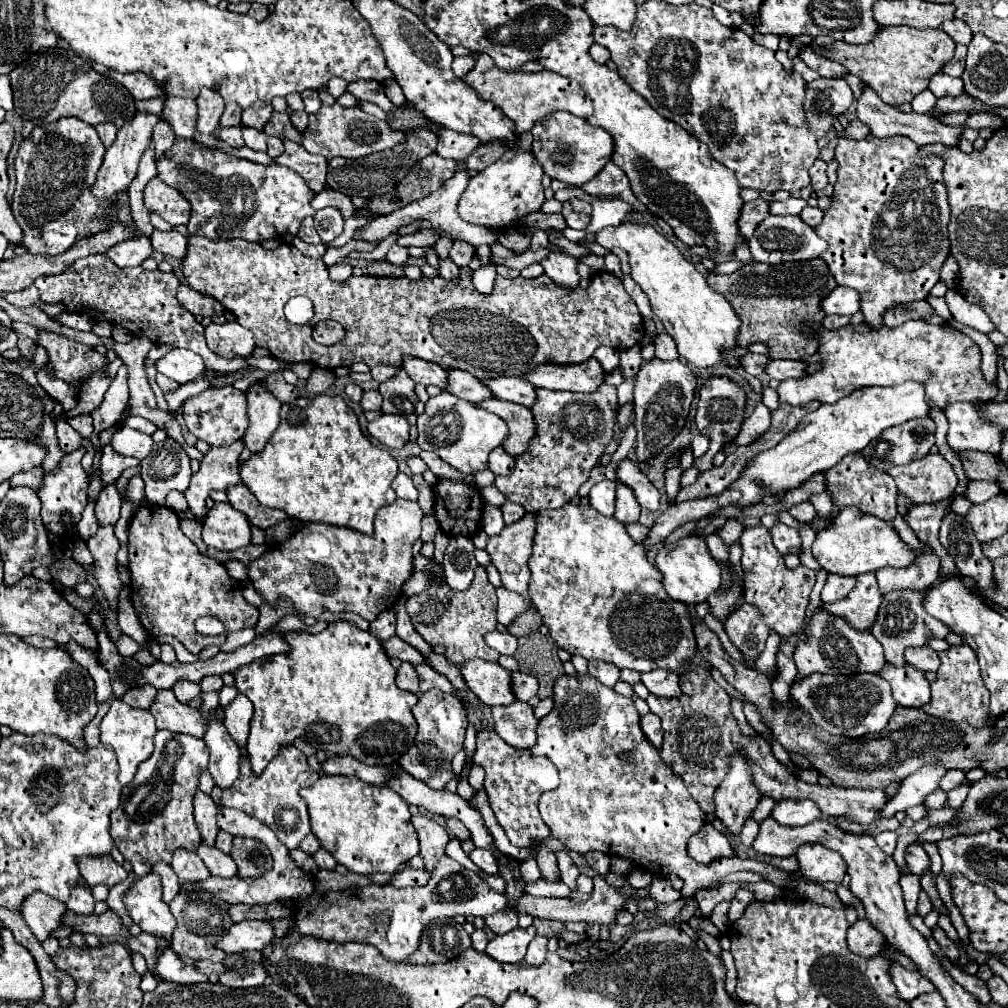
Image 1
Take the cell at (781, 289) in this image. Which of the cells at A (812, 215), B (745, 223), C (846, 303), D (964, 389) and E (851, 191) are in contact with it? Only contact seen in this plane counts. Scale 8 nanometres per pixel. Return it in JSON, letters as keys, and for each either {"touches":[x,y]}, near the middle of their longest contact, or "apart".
{"A":"apart","B":"apart","C":{"touches":[826,297]},"D":{"touches":[818,340]},"E":{"touches":[829,270]}}

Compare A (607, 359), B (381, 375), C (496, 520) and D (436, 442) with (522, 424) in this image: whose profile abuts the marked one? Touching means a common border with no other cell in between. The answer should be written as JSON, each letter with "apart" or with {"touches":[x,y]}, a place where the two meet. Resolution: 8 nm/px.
{"A":"apart","B":"apart","C":"apart","D":{"touches":[499,418]}}

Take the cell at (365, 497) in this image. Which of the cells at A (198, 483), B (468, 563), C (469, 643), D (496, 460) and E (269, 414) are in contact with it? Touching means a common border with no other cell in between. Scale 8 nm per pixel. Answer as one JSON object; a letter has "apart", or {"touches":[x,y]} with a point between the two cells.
{"A":{"touches":[239,473]},"B":"apart","C":"apart","D":"apart","E":{"touches":[272,432]}}

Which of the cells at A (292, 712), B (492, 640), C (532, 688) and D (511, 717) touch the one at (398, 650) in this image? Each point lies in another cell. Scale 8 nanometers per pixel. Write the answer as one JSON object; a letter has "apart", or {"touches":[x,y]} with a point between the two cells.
{"A":{"touches":[385,651]},"B":"apart","C":"apart","D":"apart"}

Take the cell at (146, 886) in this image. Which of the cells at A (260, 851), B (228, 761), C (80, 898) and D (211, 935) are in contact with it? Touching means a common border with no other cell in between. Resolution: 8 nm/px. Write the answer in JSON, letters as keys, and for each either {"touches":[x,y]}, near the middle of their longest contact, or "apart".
{"A":"apart","B":"apart","C":"apart","D":{"touches":[175,922]}}

